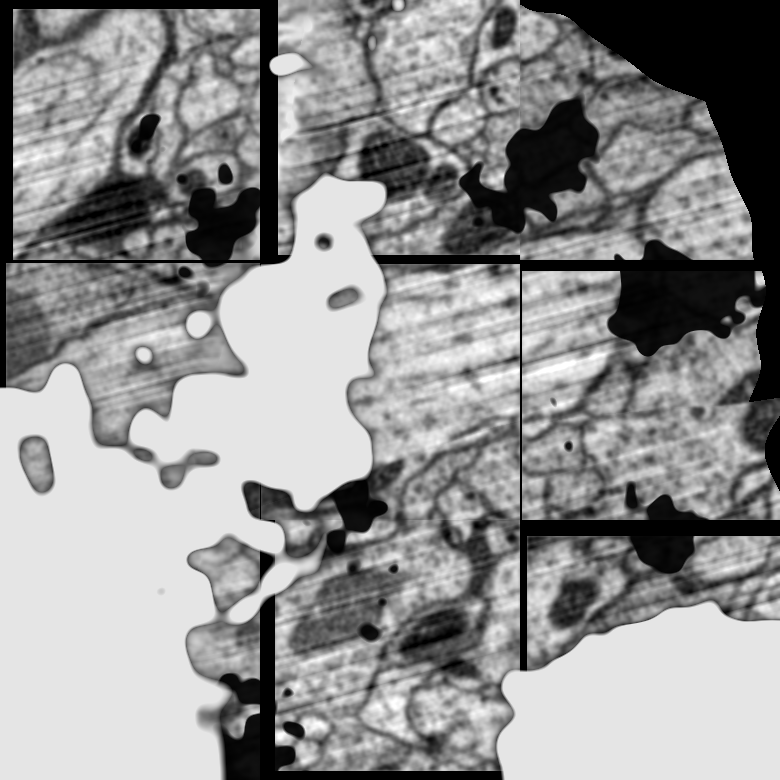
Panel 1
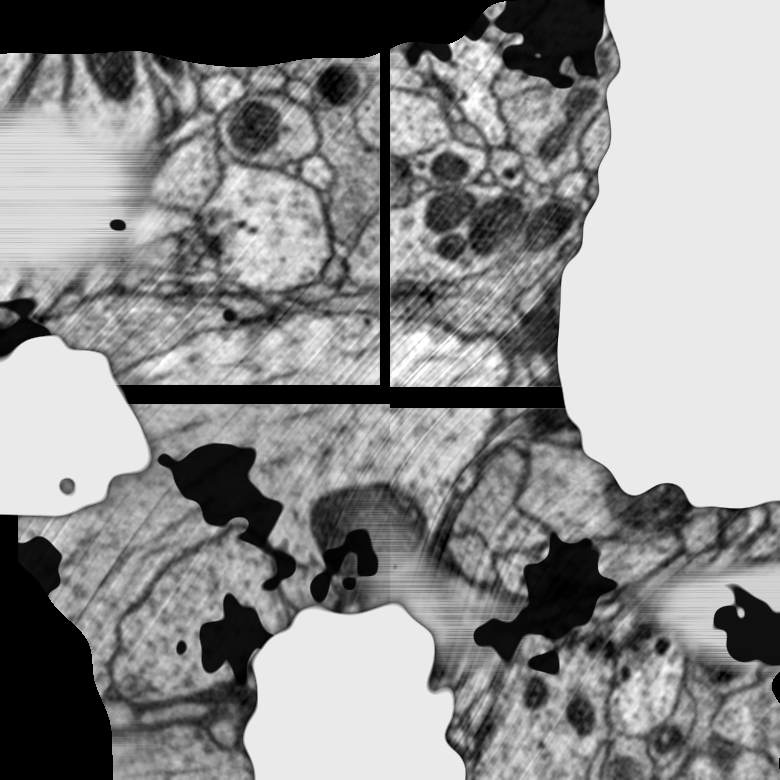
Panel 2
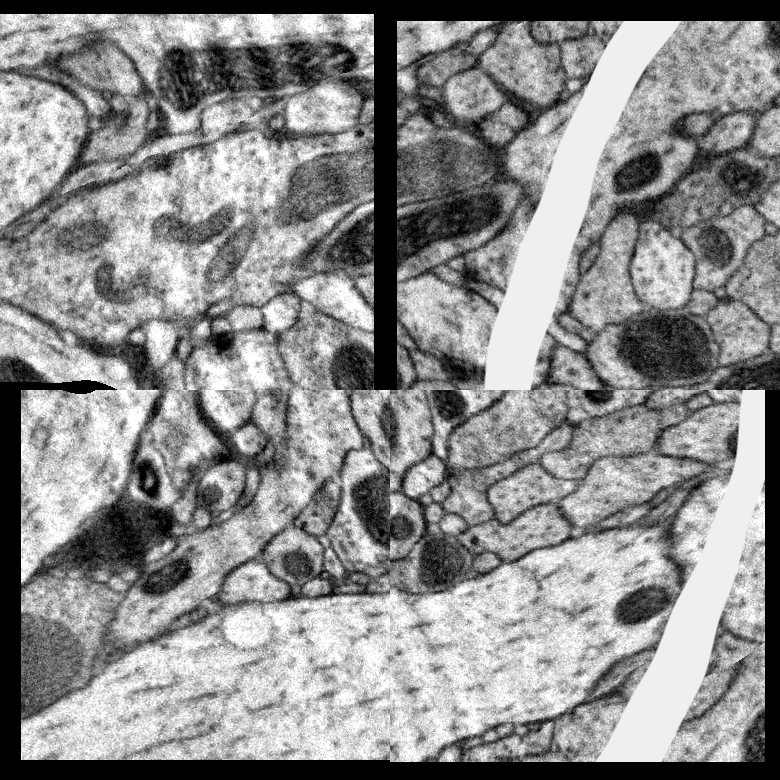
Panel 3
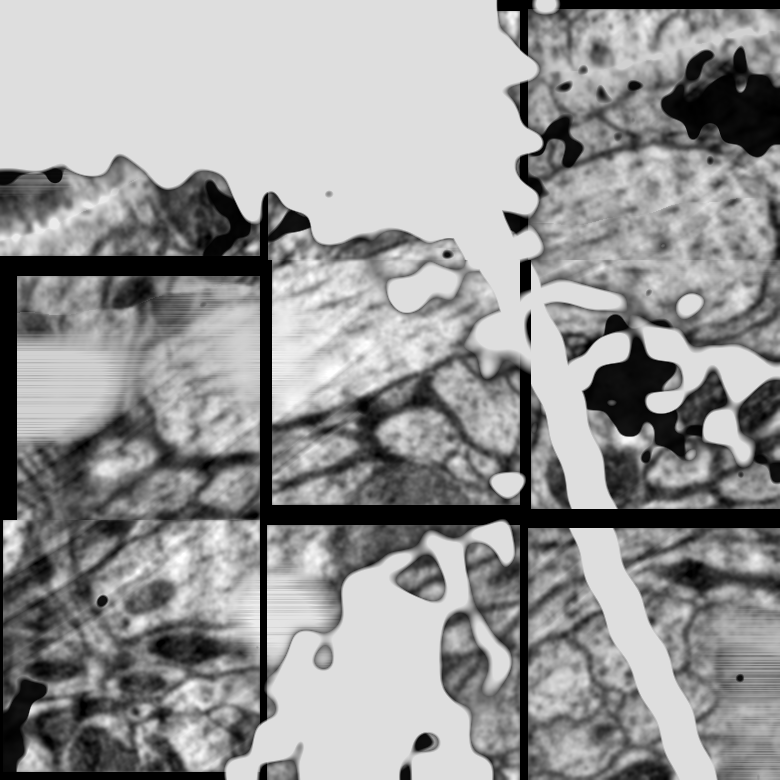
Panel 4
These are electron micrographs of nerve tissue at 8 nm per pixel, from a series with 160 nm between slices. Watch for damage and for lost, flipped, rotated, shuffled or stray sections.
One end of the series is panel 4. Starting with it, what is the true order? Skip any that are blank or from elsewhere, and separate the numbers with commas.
4, 3, 1, 2

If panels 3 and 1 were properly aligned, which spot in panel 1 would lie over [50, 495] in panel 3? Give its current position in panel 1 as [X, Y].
[34, 169]

